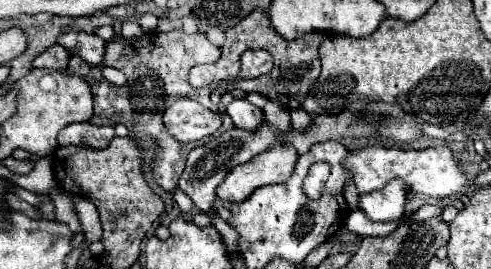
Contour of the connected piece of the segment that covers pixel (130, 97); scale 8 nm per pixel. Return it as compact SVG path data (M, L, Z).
M170 30L170 32L150 32L142 34L130 42L124 40L110 40L106 44L106 60L104 66L112 66L116 70L122 70L128 80L124 86L116 86L102 78L102 72L90 72L90 64L80 62L78 56L70 58L68 72L82 76L86 82L90 82L92 96L94 96L94 124L140 124L144 134L154 136L160 144L160 154L156 156L152 164L152 172L156 176L156 184L162 186L168 192L174 192L178 178L184 170L184 162L188 152L194 148L194 144L182 144L176 142L168 130L164 130L164 124L160 122L160 106L170 104L178 98L192 98L200 104L206 104L210 108L216 108L210 102L210 90L196 90L188 84L188 72L196 64L212 64L220 58L220 48L214 46L206 34L186 34L184 30Z

